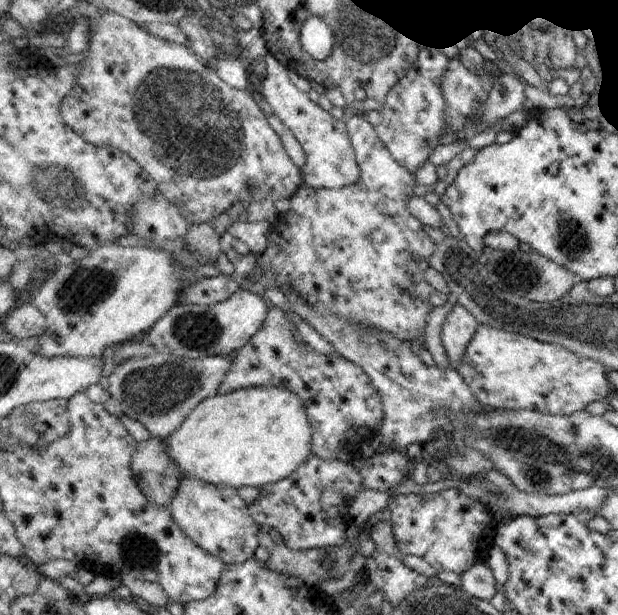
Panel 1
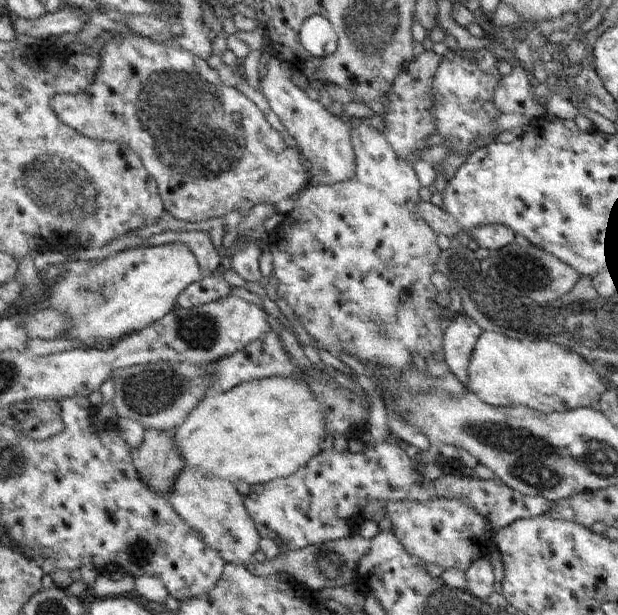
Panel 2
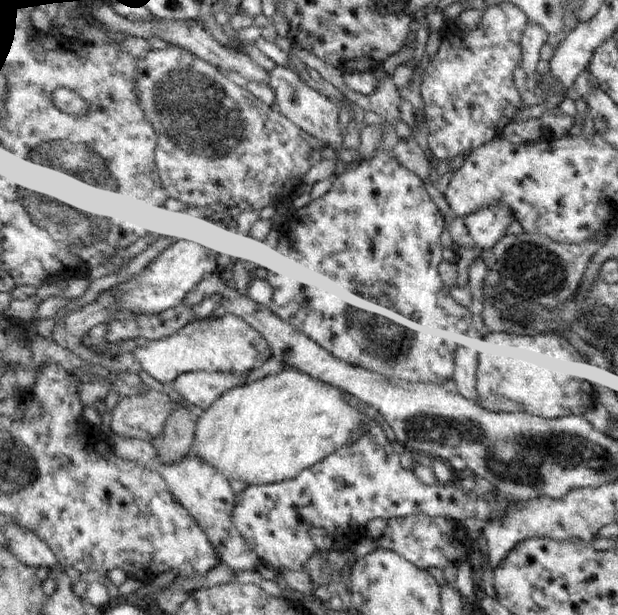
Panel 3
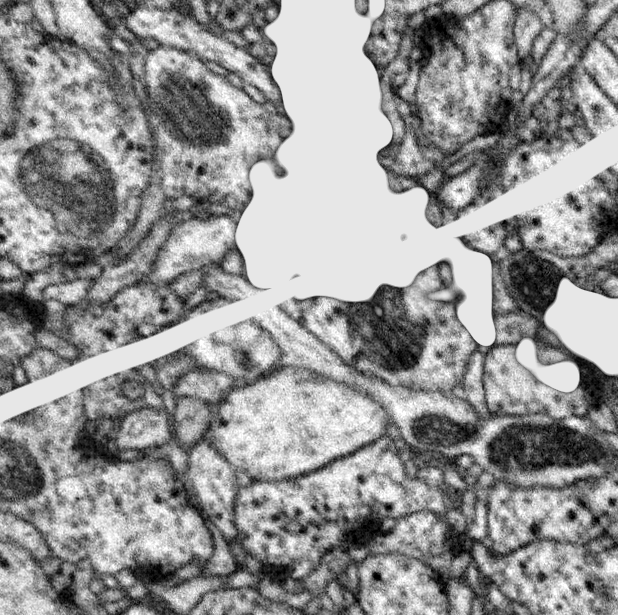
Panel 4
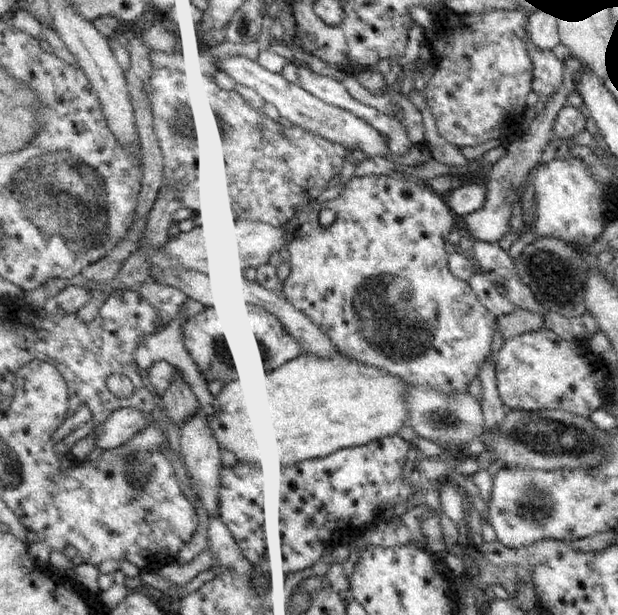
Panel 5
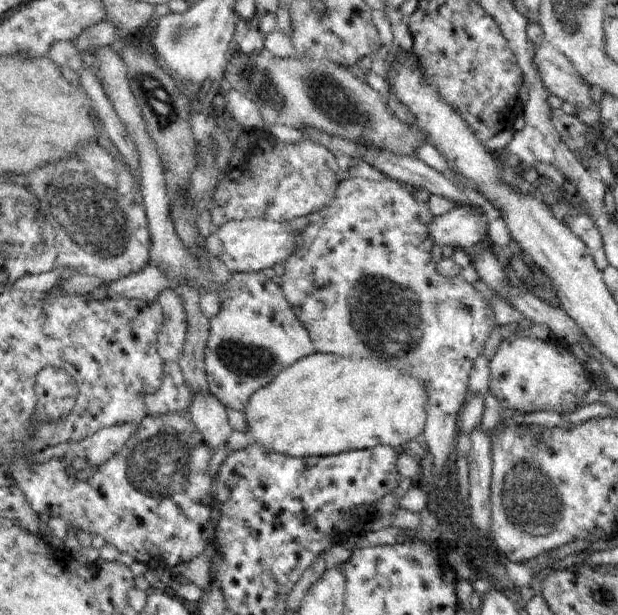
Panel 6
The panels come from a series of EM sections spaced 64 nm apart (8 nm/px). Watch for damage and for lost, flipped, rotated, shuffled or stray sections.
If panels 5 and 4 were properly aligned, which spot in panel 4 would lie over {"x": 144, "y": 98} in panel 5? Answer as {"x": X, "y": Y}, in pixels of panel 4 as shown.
{"x": 146, "y": 85}

